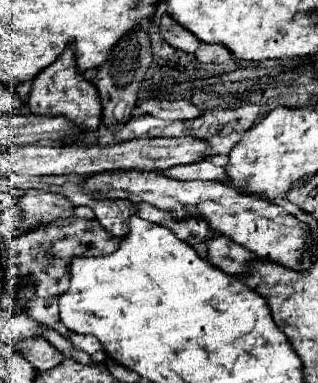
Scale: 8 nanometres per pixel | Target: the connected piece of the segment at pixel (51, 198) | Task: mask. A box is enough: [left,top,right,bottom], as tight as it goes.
[20,190,74,226]

